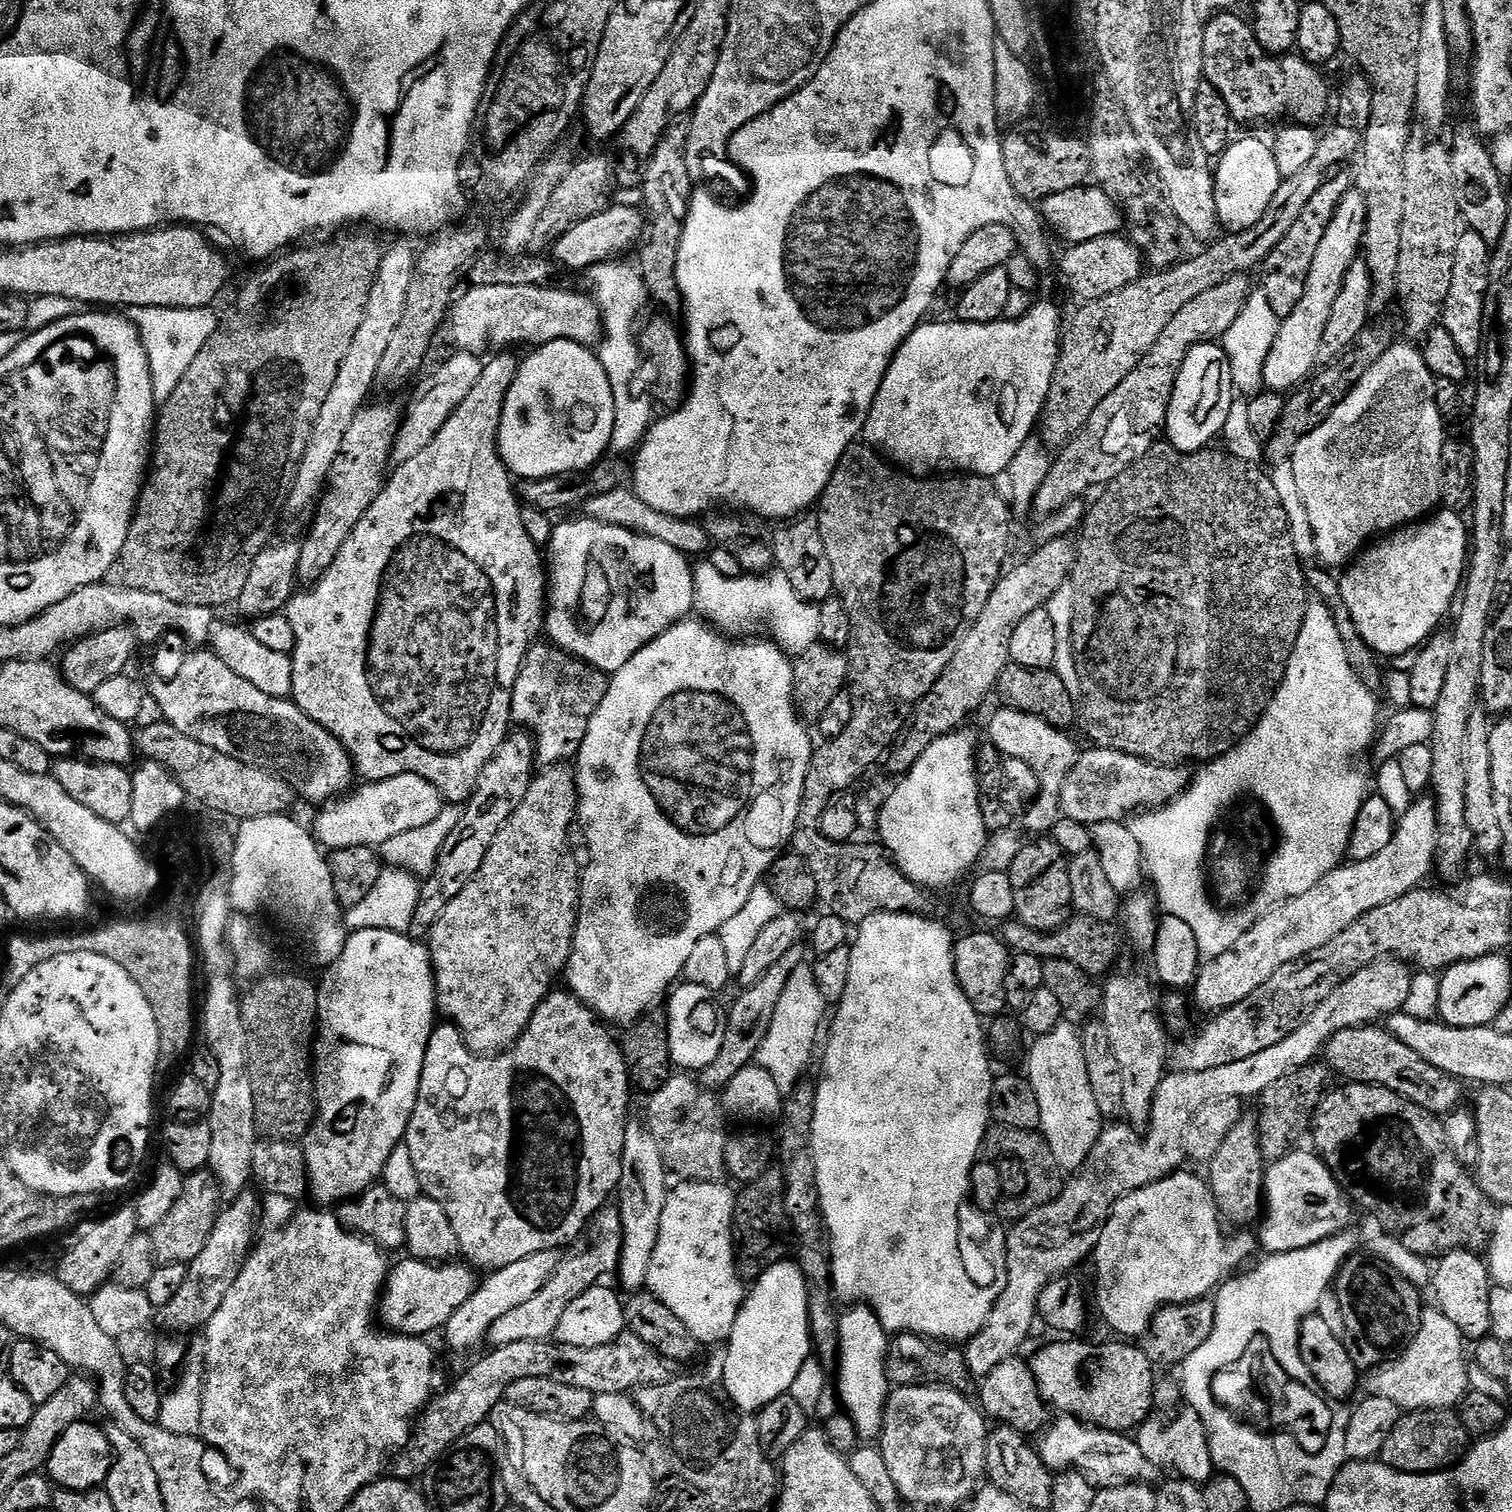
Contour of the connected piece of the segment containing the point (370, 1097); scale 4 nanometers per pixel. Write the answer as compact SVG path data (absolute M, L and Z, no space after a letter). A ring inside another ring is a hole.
M358 930L352 932L344 943L342 954L327 965L324 981L319 981L318 1031L314 1041L314 1091L316 1114L307 1136L303 1137L304 1161L308 1167L308 1192L320 1206L339 1206L373 1187L383 1177L390 1154L398 1147L406 1134L410 1114L414 1114L414 1102L418 1098L418 1082L422 1078L422 1062L430 1034L438 1020L436 1007L436 975L432 972L432 953L421 941L402 932L390 930Z

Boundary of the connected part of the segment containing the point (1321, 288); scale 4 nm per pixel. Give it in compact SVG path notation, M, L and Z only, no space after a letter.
M1359 190L1346 193L1342 202L1338 202L1334 210L1334 218L1330 226L1326 226L1326 234L1314 254L1314 262L1306 278L1306 290L1302 294L1302 299L1298 301L1294 314L1281 319L1278 338L1274 338L1274 350L1270 350L1270 358L1266 358L1264 388L1267 391L1291 393L1303 385L1300 383L1304 379L1305 383L1313 375L1320 360L1322 334L1326 334L1326 322L1330 322L1334 302L1338 298L1339 291L1342 290L1342 282L1346 282L1346 274L1350 266L1361 255L1367 213L1366 198Z

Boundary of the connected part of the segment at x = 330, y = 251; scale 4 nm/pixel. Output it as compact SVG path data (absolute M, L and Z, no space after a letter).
M356 230L341 231L325 244L305 243L303 246L292 246L271 257L261 267L265 267L261 272L256 272L249 278L248 285L237 294L232 309L225 316L219 317L214 334L210 334L202 350L198 350L198 358L194 358L190 370L186 370L182 382L178 382L178 390L174 390L174 394L170 394L170 398L159 405L154 425L154 455L150 460L150 471L140 490L136 515L132 517L126 542L114 566L110 566L108 571L107 583L116 588L162 594L162 598L170 598L170 602L206 606L213 610L220 610L223 604L235 605L239 601L242 589L246 586L246 578L250 578L250 566L254 566L258 554L269 547L273 539L272 531L276 528L276 519L279 518L280 511L285 511L296 471L306 450L306 442L310 442L314 422L318 422L318 410L322 410L322 402L326 402L326 397L330 395L334 378L338 378L338 366L342 366L342 361L350 350L350 342L354 342L354 334L358 334L358 326L362 326L362 318L366 318L366 302L370 302L370 289L374 287L374 278L378 274L385 249L380 248L380 240L374 233L352 231Z

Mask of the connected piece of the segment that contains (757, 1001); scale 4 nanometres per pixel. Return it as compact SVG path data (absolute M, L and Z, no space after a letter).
M797 946L786 950L786 954L782 954L782 958L778 958L778 962L774 962L774 966L770 966L770 970L766 970L766 974L758 978L758 982L747 985L743 989L744 993L733 1002L729 1012L727 1009L720 1056L714 1058L714 1062L710 1062L710 1066L706 1066L698 1076L704 1088L724 1089L734 1078L734 1074L738 1074L738 1070L749 1067L755 1061L756 1052L770 1030L770 1022L774 1022L774 1010L778 1010L778 1001L782 999L782 990L786 990L786 982L790 980L790 974L794 974L794 970L805 963L806 956L802 948Z

